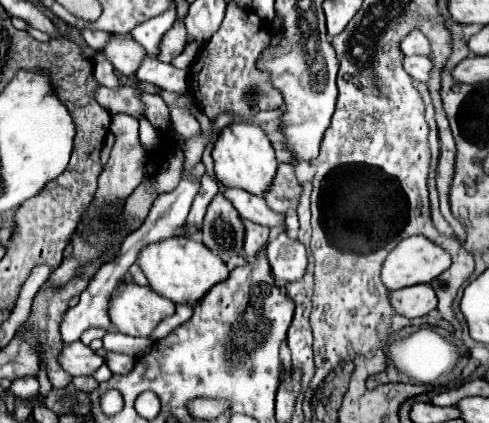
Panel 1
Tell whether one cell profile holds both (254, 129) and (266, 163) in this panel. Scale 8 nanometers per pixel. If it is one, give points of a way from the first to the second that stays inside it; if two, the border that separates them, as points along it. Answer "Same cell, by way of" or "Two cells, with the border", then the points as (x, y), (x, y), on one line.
Same cell, by way of (256, 146)

